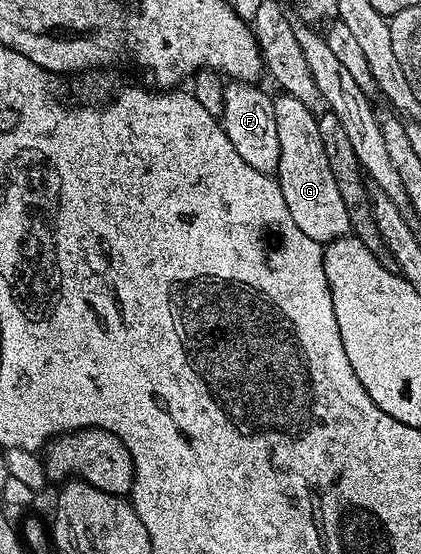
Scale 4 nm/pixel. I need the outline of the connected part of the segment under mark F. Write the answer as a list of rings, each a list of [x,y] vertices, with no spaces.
[[[236,79],[228,82],[224,89],[224,107],[219,119],[224,127],[224,133],[231,140],[232,147],[250,164],[251,169],[271,175],[276,172],[279,163],[279,133],[276,130],[272,96],[257,87],[259,86],[252,82]]]

